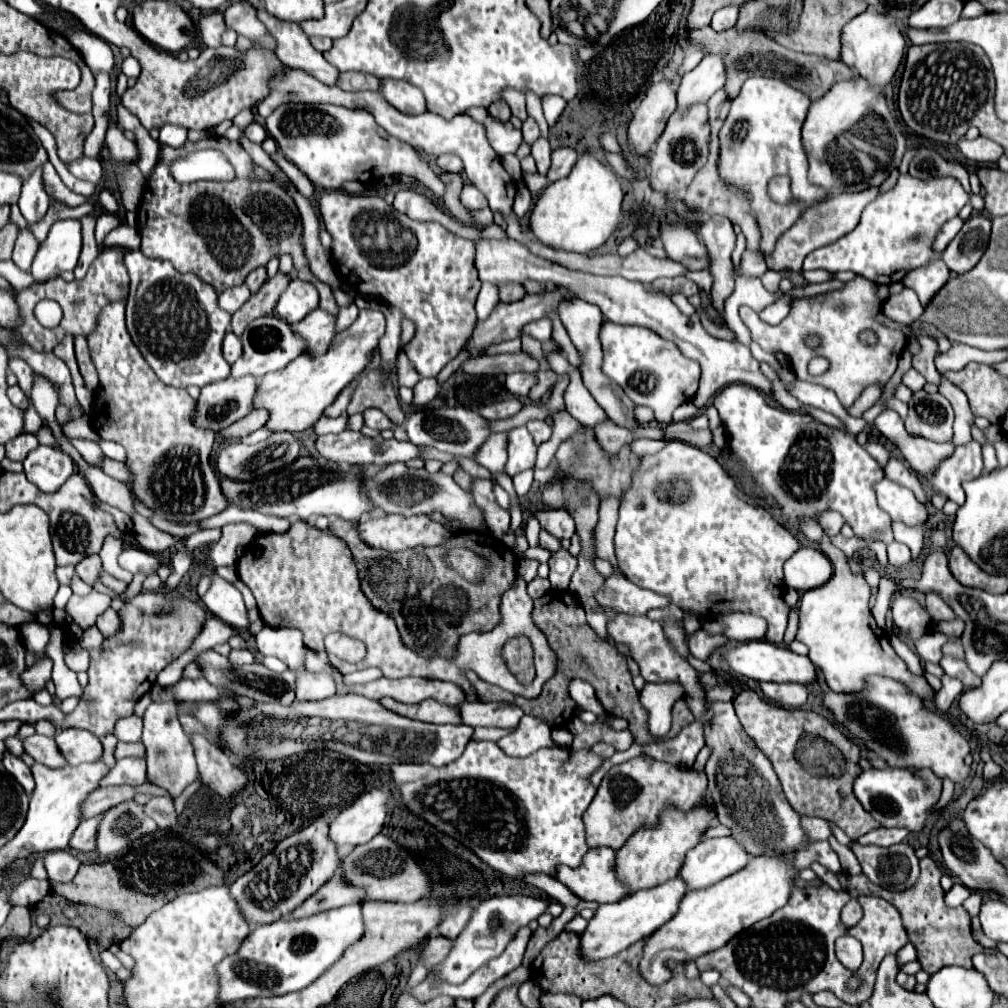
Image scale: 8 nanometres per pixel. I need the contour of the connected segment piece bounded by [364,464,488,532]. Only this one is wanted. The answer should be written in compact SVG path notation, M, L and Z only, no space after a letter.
M390 464L382 468L374 478L364 480L366 492L374 500L374 504L392 514L404 514L404 516L414 516L414 514L432 514L432 512L442 512L448 518L454 518L460 524L460 530L476 530L476 532L486 532L486 520L482 516L482 510L476 508L472 494L464 488L460 488L452 476L436 472L430 474L426 468L412 470L406 464Z

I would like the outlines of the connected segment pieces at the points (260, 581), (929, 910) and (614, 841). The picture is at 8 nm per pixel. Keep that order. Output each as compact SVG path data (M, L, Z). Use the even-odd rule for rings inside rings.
M298 520L294 522L288 532L284 534L258 534L248 546L246 552L240 556L238 564L238 578L252 590L260 616L268 626L290 626L304 632L304 644L310 650L324 650L324 638L330 632L342 632L350 638L358 638L366 644L366 658L356 664L342 662L332 656L332 664L342 672L350 674L356 670L366 670L376 666L382 670L386 678L404 678L404 676L420 676L420 678L434 678L458 684L466 698L472 698L472 684L466 672L474 672L480 680L500 686L506 692L536 698L546 680L554 676L554 652L550 652L550 644L546 644L546 636L542 630L536 628L532 620L532 598L526 594L524 580L516 580L514 588L510 588L502 596L502 624L490 632L470 632L458 640L456 656L432 656L424 658L418 652L406 648L400 640L398 628L394 620L372 608L368 598L360 590L360 580L356 572L356 562L348 544L316 526ZM514 636L528 636L534 646L534 664L536 664L536 678L532 684L520 684L516 676L508 670L506 660L502 656L502 646L506 640Z
M922 858L920 860L920 876L918 884L914 888L908 888L906 892L890 892L886 888L878 888L876 884L870 884L870 880L860 874L850 878L850 896L878 896L888 900L900 914L908 932L910 942L916 946L918 952L918 962L922 964L922 970L928 974L934 974L934 966L964 966L972 968L972 956L976 952L992 952L984 950L980 944L974 942L972 932L970 932L970 914L964 908L948 908L944 904L944 890L940 886L940 868L934 864L932 858Z
M636 756L624 764L612 766L604 776L598 792L584 812L586 826L586 842L590 848L614 848L618 850L634 830L646 824L654 824L658 820L658 812L666 802L678 804L682 810L690 810L692 806L704 802L706 798L706 774L696 772L692 768L678 768L670 762L654 760L652 756Z

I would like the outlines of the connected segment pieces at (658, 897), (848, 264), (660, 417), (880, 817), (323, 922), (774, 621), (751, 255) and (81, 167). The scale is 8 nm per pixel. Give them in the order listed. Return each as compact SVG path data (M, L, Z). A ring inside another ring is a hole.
M676 876L656 888L638 890L638 892L622 898L620 902L600 904L598 914L594 914L594 918L588 922L588 928L582 934L584 958L586 960L610 958L610 956L622 952L624 948L628 948L630 944L634 944L642 938L648 938L656 928L666 924L678 912L678 904L684 894L686 894L686 882L680 876Z
M908 174L900 176L890 192L878 196L866 206L860 224L850 234L842 236L834 244L828 244L808 254L804 260L804 270L852 270L854 274L860 274L872 280L874 284L896 284L910 270L940 258L932 252L932 240L940 226L946 220L954 218L966 202L968 194L954 178L918 180Z
M604 322L600 342L604 350L602 372L614 380L626 392L626 396L634 400L634 404L648 406L658 422L672 422L674 408L694 398L700 380L700 364L682 356L680 348L674 342L656 336L654 330L644 326Z
M886 768L886 770L862 770L858 778L854 780L854 794L864 806L868 814L872 814L874 820L878 820L882 826L904 826L910 832L920 832L930 808L940 798L942 784L932 772L910 772L910 770L898 770L898 768Z
M358 904L334 908L302 920L284 918L284 920L276 920L274 924L256 926L248 934L248 938L242 942L238 954L228 956L226 960L222 960L222 964L218 964L218 978L220 978L218 1000L236 1002L236 1000L246 1000L256 996L282 996L282 994L304 990L314 980L318 980L328 968L332 968L334 962L342 958L342 952L346 952L350 944L362 938L362 932L364 932L364 920L362 920L362 910L358 910Z
M672 440L672 442L666 442L666 446L658 454L654 454L654 456L644 454L640 466L634 470L632 486L628 488L628 492L624 494L624 498L620 502L620 518L618 518L618 526L616 526L614 544L616 544L618 568L636 586L654 590L654 592L664 594L664 596L670 596L672 602L676 606L680 606L684 612L696 612L700 616L712 614L712 606L714 606L716 612L722 612L722 614L724 612L752 612L752 614L762 616L762 618L768 620L766 640L772 642L772 644L782 644L782 638L784 638L784 632L786 632L786 624L788 624L788 606L782 600L782 586L784 586L782 584L782 564L800 548L800 544L784 526L780 526L772 518L772 514L764 506L750 502L750 498L742 490L738 490L734 478L712 456L708 456L706 452L702 452L702 450L694 448L694 446L688 446L688 444Z
M748 250L742 254L742 262L738 266L738 270L734 270L734 274L742 274L746 278L762 278L762 274L768 270L766 262L764 262L764 256L756 250Z
M82 156L74 162L68 164L68 170L80 178L80 180L88 180L88 182L98 182L102 178L102 164L96 158L88 158Z

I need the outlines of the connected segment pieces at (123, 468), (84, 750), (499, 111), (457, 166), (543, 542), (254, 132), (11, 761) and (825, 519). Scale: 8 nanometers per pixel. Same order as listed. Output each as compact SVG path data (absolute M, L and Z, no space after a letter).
M104 458L102 470L104 470L108 476L112 476L112 478L116 478L116 480L120 480L120 482L126 482L126 484L130 484L132 478L134 478L126 464L116 462L116 460L110 460L110 458Z
M72 728L60 730L56 734L56 744L68 766L94 762L102 756L100 740L86 730L72 730Z
M494 102L490 108L488 108L488 114L500 122L508 122L510 120L510 108L506 102Z
M444 154L436 158L436 166L440 172L462 172L462 160L454 154Z
M544 528L540 530L540 546L542 546L542 548L550 550L550 552L558 552L558 550L562 548L560 540L558 540L556 536L552 536L550 532L546 532Z
M252 122L250 126L246 126L244 134L246 134L246 138L248 138L250 142L256 142L256 144L260 144L260 142L266 138L266 130L264 130L264 126L260 126L258 122Z
M6 752L4 754L4 766L6 766L6 770L22 784L22 788L26 790L26 794L32 794L34 792L34 778L32 778L32 772L30 772L30 768L18 758L18 756L12 756L10 752Z
M824 512L818 522L820 522L824 534L832 538L832 536L836 536L836 534L840 532L840 528L842 528L842 524L844 524L844 518L842 518L838 512Z

